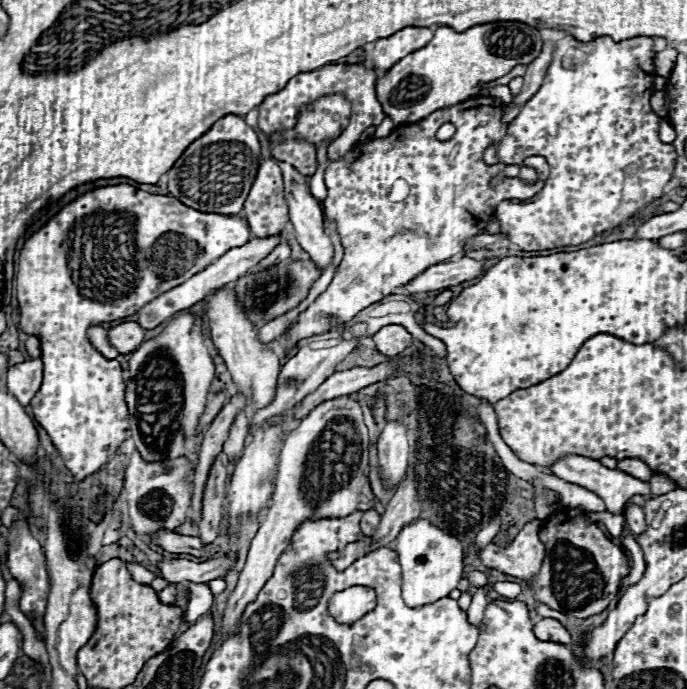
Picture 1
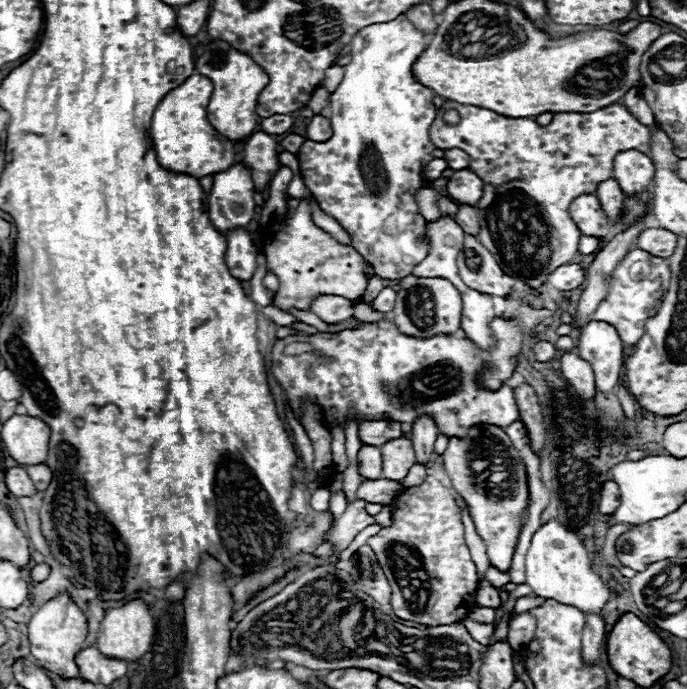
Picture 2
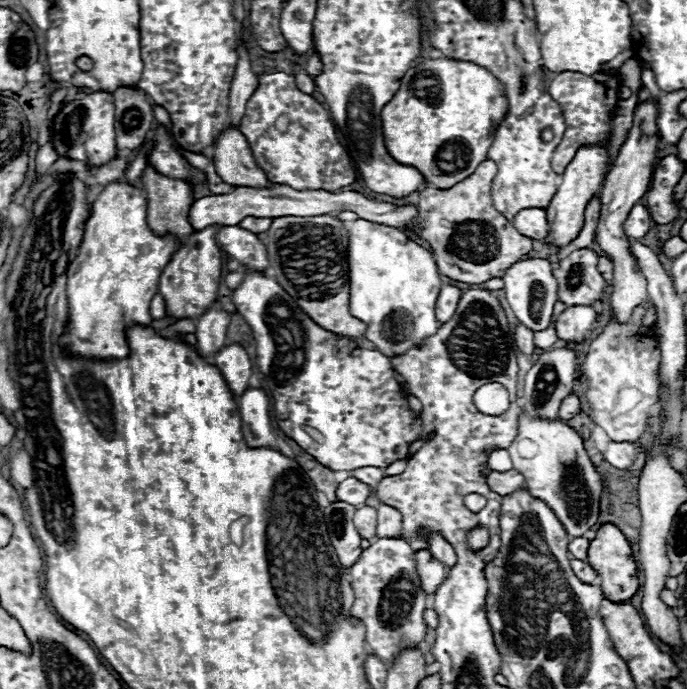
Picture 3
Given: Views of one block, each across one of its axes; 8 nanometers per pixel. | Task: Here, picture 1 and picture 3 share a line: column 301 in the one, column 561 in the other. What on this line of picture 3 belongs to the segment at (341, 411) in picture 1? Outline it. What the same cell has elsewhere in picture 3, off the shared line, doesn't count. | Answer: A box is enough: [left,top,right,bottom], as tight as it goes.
[508,414,604,538]

